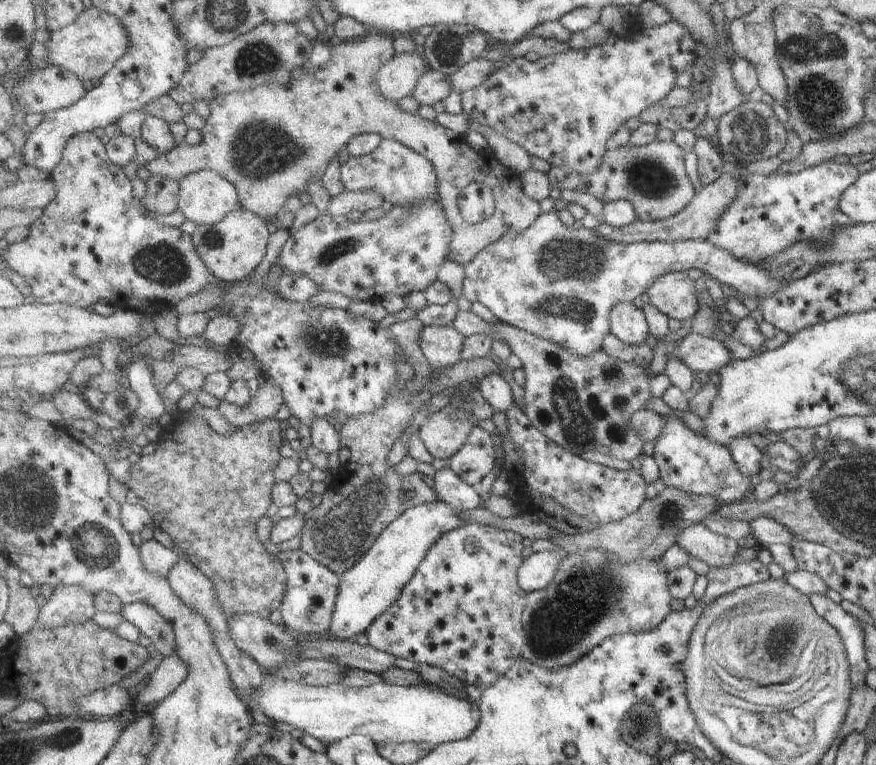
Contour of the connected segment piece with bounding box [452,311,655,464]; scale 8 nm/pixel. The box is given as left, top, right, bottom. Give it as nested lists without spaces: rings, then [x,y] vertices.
[[[457,311],[452,324],[461,335],[471,337],[482,333],[492,339],[504,339],[510,345],[513,353],[521,358],[525,372],[524,406],[526,414],[532,424],[545,434],[552,442],[561,446],[572,454],[581,455],[585,452],[598,452],[613,459],[637,462],[639,455],[643,454],[645,440],[641,439],[633,430],[630,430],[630,419],[639,410],[647,409],[647,400],[651,398],[649,392],[649,378],[655,376],[649,374],[649,365],[643,367],[634,366],[614,358],[605,351],[590,358],[578,358],[565,347],[557,343],[548,342],[546,339],[538,338],[532,333],[520,330],[503,322],[495,325],[484,322],[476,313]]]

